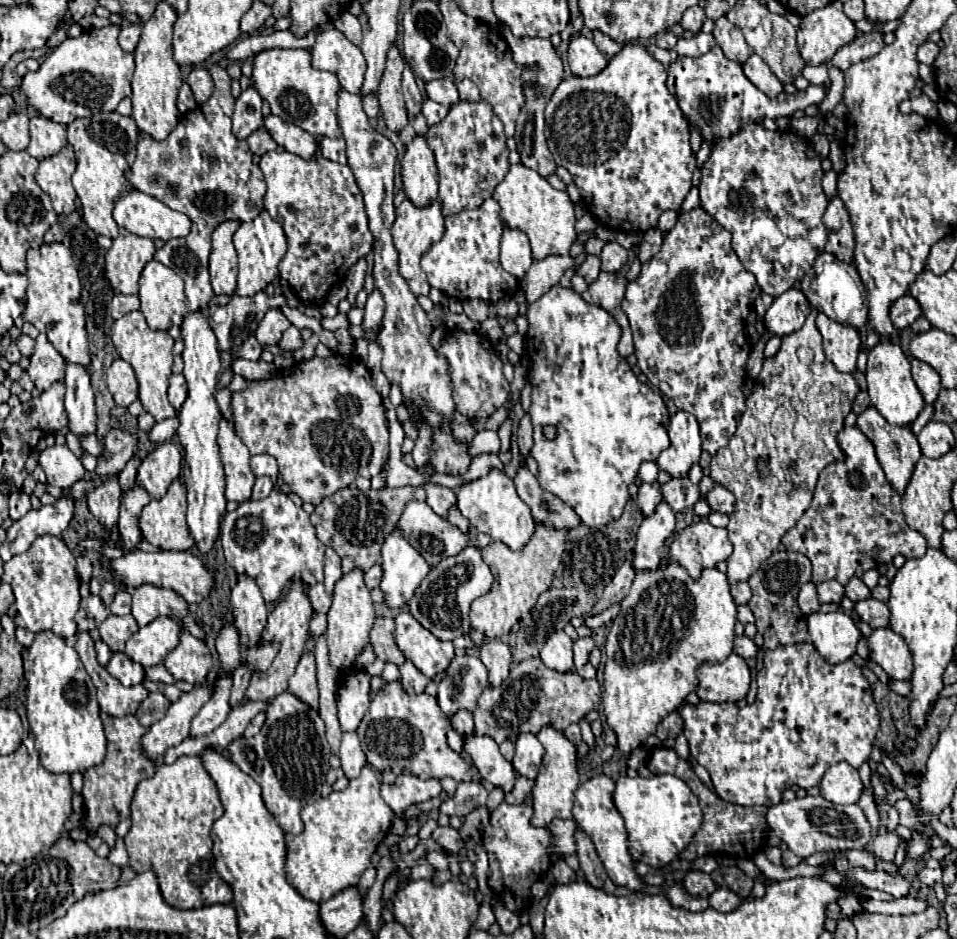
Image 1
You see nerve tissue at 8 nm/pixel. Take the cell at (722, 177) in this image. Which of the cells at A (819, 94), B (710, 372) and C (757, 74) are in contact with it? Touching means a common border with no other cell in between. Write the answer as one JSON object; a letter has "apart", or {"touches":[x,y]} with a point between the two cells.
{"A":{"touches":[736,133]},"B":{"touches":[732,246]},"C":"apart"}

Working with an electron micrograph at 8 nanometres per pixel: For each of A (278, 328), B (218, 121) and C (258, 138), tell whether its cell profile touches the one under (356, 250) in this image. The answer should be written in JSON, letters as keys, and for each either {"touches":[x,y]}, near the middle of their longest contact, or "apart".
{"A":"apart","B":{"touches":[265,185]},"C":{"touches":[268,150]}}

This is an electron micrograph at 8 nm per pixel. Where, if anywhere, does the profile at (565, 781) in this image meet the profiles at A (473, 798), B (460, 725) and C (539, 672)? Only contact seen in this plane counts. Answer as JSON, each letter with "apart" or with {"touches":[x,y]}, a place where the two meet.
{"A":"apart","B":"apart","C":{"touches":[550,726]}}

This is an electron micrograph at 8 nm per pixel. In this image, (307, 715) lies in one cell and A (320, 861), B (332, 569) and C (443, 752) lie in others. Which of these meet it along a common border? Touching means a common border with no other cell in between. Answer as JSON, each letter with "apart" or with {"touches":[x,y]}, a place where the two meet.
{"A":{"touches":[301,818]},"B":"apart","C":"apart"}

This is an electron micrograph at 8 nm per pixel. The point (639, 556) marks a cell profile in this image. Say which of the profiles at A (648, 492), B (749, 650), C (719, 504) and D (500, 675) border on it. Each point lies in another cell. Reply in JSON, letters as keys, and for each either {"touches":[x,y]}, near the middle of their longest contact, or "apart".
{"A":{"touches":[654,510]},"B":"apart","C":"apart","D":"apart"}

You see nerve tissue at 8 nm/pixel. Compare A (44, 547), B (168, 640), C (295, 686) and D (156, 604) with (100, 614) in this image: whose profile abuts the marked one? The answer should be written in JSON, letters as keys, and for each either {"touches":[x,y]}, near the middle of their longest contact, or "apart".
{"A":{"touches":[75,614]},"B":"apart","C":"apart","D":"apart"}

